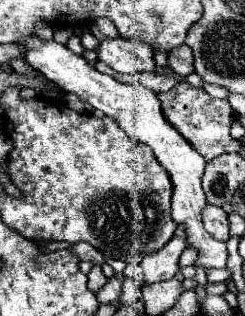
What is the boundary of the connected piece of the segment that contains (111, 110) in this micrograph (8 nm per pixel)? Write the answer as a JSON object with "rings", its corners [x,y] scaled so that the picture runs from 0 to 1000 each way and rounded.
{"rings":[[[151,114],[110,120],[86,133],[102,146],[102,196],[135,209],[143,222],[176,228],[176,241],[208,259],[224,259],[265,291],[298,291],[331,304],[331,316],[363,323],[380,342],[412,348],[420,361],[478,380],[478,392],[535,430],[551,449],[600,456],[649,519],[682,538],[698,576],[706,576],[706,652],[698,652],[698,690],[714,709],[755,722],[755,772],[763,785],[804,791],[796,842],[820,842],[837,854],[853,848],[918,848],[927,842],[927,778],[910,766],[886,766],[820,703],[820,665],[837,658],[837,608],[820,595],[820,557],[837,538],[837,500],[820,500],[812,481],[788,475],[788,462],[673,380],[649,316],[633,291],[584,272],[535,272],[494,266],[461,253],[437,234],[412,234],[388,222],[380,203],[363,203],[339,177],[298,171],[273,146],[233,133],[176,133]]]}

